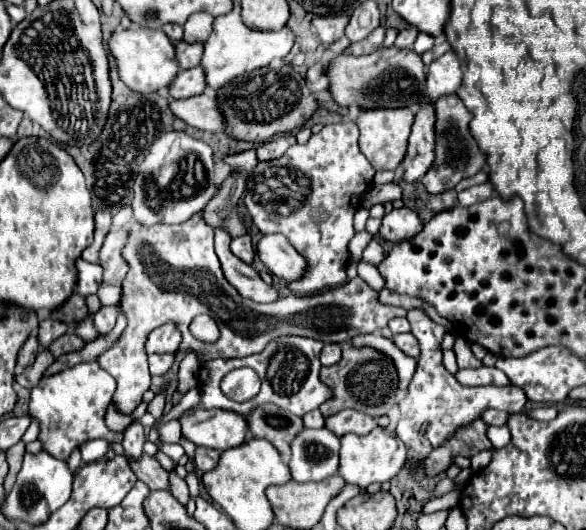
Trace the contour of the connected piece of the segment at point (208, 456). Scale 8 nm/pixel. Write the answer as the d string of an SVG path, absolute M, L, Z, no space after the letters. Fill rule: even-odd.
M199 447L197 449L197 455L195 455L195 467L199 469L199 471L211 471L211 469L215 469L217 467L217 463L219 463L219 451L215 451L215 449L207 449L207 447Z

